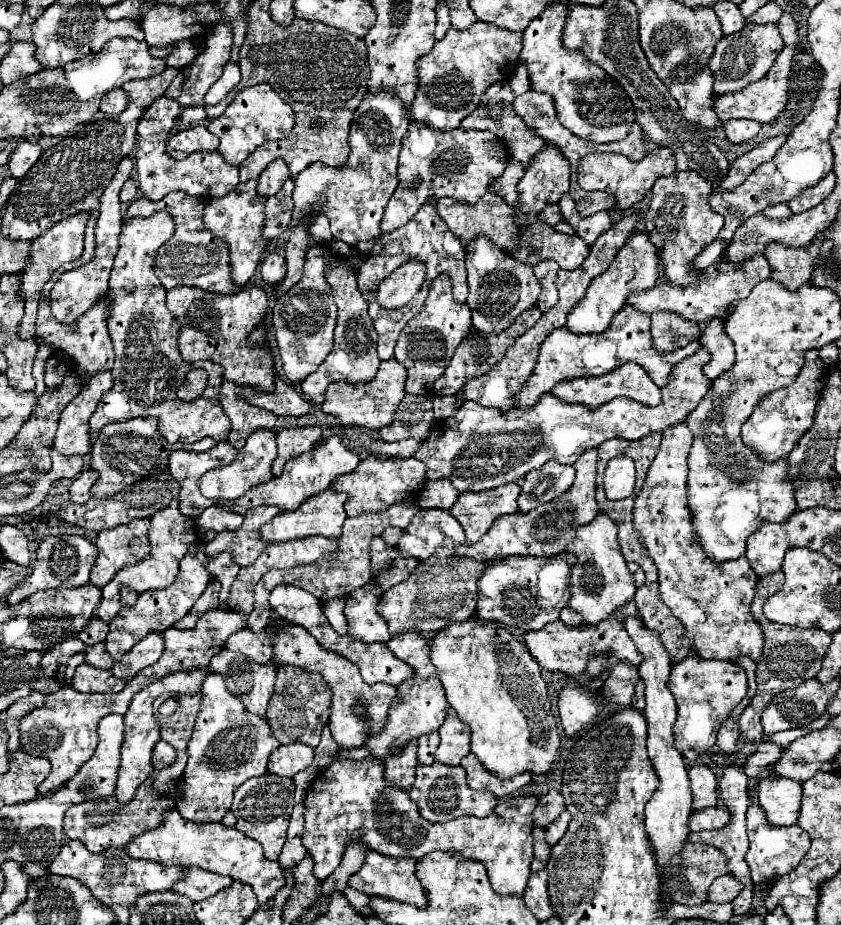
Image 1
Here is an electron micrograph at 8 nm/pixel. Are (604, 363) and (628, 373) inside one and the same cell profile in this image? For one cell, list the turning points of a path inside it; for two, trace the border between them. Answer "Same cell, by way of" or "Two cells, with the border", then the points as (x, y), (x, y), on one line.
Two cells, with the border (551, 393), (553, 386), (557, 382), (583, 376), (604, 376), (630, 361), (635, 361), (641, 366), (649, 375), (649, 378), (661, 389)

